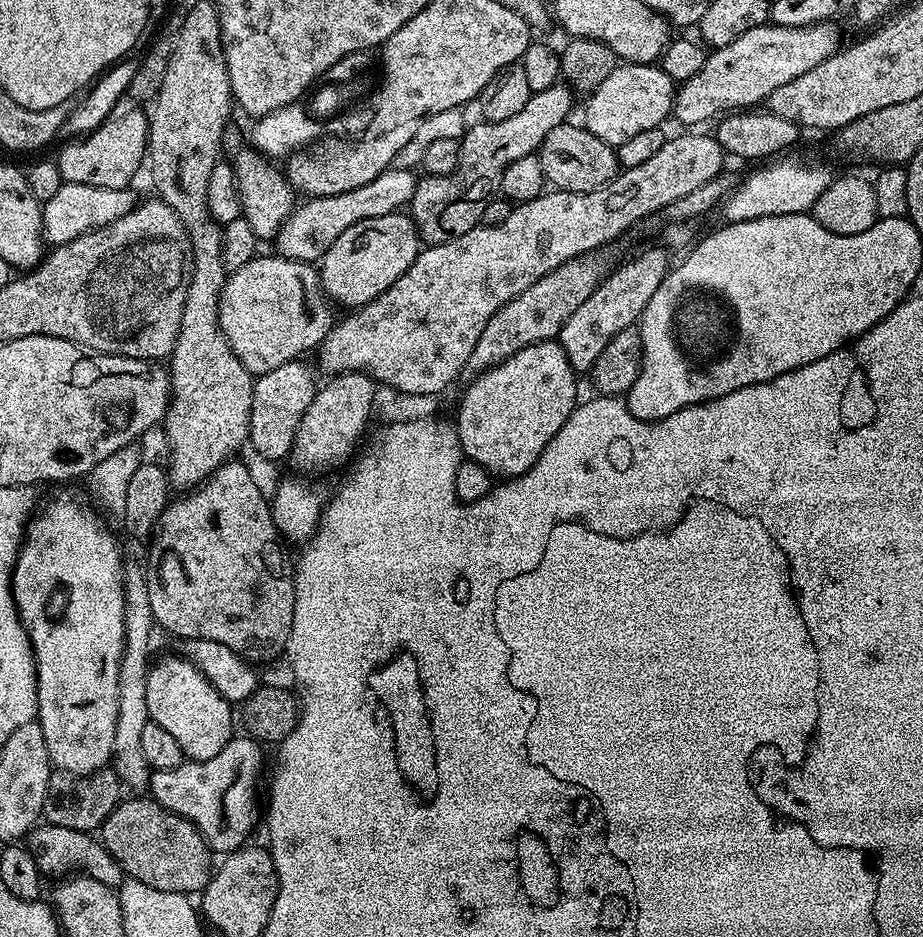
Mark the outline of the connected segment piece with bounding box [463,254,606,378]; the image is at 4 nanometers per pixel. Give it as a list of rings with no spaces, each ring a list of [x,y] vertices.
[[[595,255],[576,256],[568,260],[562,266],[555,268],[550,274],[538,278],[534,286],[526,286],[518,298],[506,302],[490,322],[486,322],[486,330],[482,330],[482,338],[474,345],[474,351],[470,358],[466,358],[466,366],[463,375],[468,378],[475,378],[487,368],[493,368],[496,364],[502,363],[506,358],[518,354],[531,344],[537,344],[543,340],[556,340],[559,337],[562,326],[590,294],[600,285],[606,275],[606,268],[596,261]]]

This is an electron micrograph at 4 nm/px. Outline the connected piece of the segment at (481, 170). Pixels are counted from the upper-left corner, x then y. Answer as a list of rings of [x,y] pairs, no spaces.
[[[558,82],[550,90],[533,92],[518,114],[502,118],[502,122],[479,122],[473,128],[471,125],[459,138],[460,157],[456,168],[445,176],[424,174],[416,181],[410,215],[421,241],[425,245],[450,242],[478,227],[482,210],[497,195],[502,170],[510,162],[518,162],[518,158],[539,153],[546,134],[571,117],[568,115],[572,112],[572,96],[573,89],[567,83]]]

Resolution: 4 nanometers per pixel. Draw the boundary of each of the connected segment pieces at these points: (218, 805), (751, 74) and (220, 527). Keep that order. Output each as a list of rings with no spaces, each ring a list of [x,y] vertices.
[[[236,734],[218,754],[214,754],[214,758],[188,760],[170,770],[153,771],[151,799],[191,822],[213,853],[227,854],[245,847],[250,840],[248,835],[256,828],[256,819],[262,816],[261,809],[260,812],[256,809],[256,783],[264,764],[260,748],[251,736]]]
[[[769,22],[754,26],[754,30],[746,30],[746,34],[734,38],[730,46],[709,51],[702,70],[677,87],[676,99],[672,101],[672,116],[688,124],[684,126],[704,126],[700,124],[707,120],[715,121],[729,112],[752,110],[763,105],[778,86],[794,82],[798,74],[814,70],[814,66],[826,62],[826,58],[840,51],[840,32],[834,25],[829,22],[787,28]]]
[[[233,458],[227,464],[217,468],[203,484],[185,491],[181,500],[173,499],[160,515],[160,521],[156,524],[156,531],[150,537],[148,548],[148,564],[146,563],[146,579],[148,581],[148,593],[150,594],[150,608],[152,619],[160,624],[168,632],[173,632],[176,638],[186,640],[209,640],[210,642],[222,642],[222,646],[230,646],[243,660],[257,662],[256,660],[272,660],[276,655],[283,653],[288,646],[288,639],[292,633],[294,622],[294,594],[296,585],[290,575],[290,568],[284,565],[284,552],[280,549],[282,537],[276,530],[276,523],[272,517],[272,505],[269,497],[252,481],[246,465],[240,458]]]

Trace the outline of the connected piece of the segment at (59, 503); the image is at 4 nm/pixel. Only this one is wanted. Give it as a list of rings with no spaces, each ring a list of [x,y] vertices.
[[[56,496],[44,509],[41,507],[29,519],[26,535],[21,543],[20,552],[16,556],[16,565],[12,567],[12,597],[16,603],[20,620],[28,629],[28,641],[32,643],[32,657],[36,659],[36,693],[38,694],[36,720],[42,730],[42,738],[46,738],[48,758],[52,761],[53,769],[79,776],[96,772],[111,761],[116,741],[116,723],[120,713],[118,674],[120,673],[120,663],[124,657],[124,573],[126,563],[124,564],[124,556],[120,553],[120,544],[116,541],[115,534],[108,532],[107,526],[104,525],[105,517],[91,503],[89,504],[83,504],[82,501],[75,500],[72,496]]]

